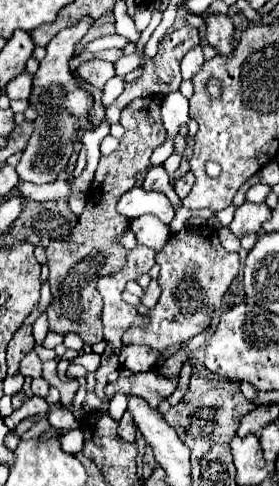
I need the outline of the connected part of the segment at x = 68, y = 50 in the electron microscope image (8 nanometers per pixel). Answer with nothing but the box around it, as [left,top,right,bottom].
[17,16,95,184]

